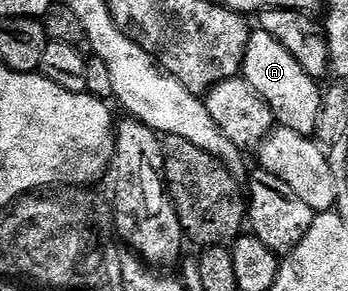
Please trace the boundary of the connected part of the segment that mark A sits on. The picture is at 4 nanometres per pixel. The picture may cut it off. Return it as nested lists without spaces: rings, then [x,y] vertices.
[[[253,31],[246,46],[242,75],[255,92],[272,107],[279,127],[294,130],[294,134],[315,137],[324,101],[322,88],[318,81],[306,74],[306,70],[302,70],[302,66],[298,66],[298,61],[294,54],[290,54],[290,50],[286,50],[279,42],[274,42],[270,34]]]

